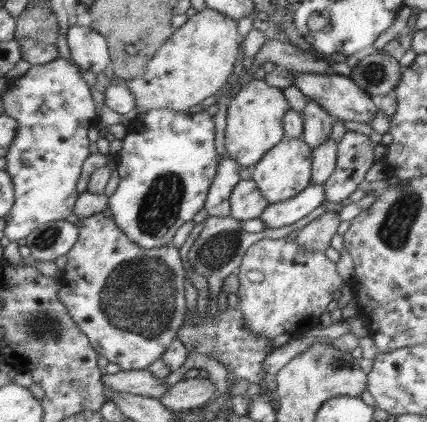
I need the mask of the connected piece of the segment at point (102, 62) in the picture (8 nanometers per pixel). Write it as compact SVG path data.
M70 26L66 39L72 61L79 69L97 74L111 63L105 37L90 26Z

